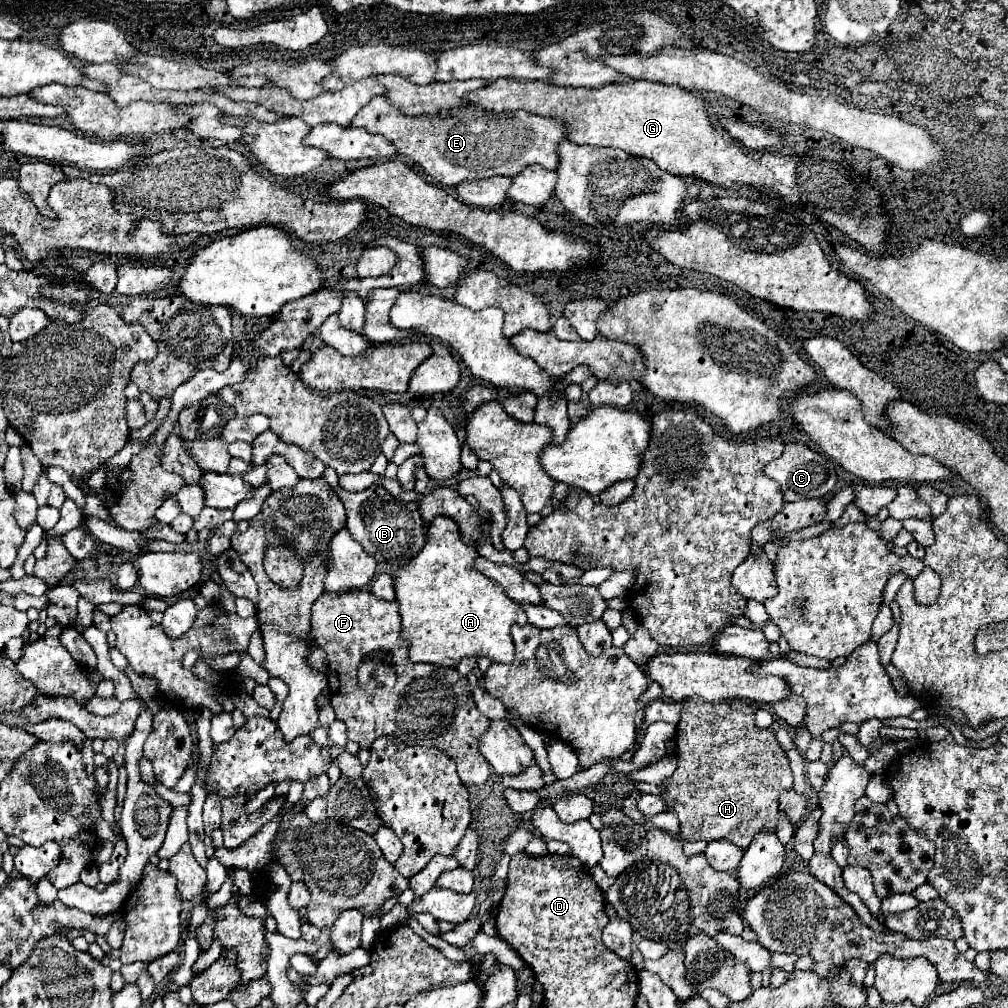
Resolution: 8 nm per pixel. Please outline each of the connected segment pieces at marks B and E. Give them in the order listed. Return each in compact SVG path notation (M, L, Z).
M327 469L323 477L327 479L329 485L337 489L339 499L343 499L347 511L347 529L351 537L357 543L361 543L363 551L367 551L377 563L389 563L393 567L401 567L409 563L415 555L419 555L427 539L427 531L423 521L419 519L417 503L403 503L395 499L391 493L385 491L383 485L371 485L365 491L349 493L337 485L337 473L333 469Z
M375 97L371 99L353 119L353 127L365 127L371 133L381 133L391 143L395 143L397 151L405 157L411 157L415 163L419 163L437 183L455 187L463 181L481 181L489 179L493 175L503 177L517 177L521 169L527 165L543 165L545 169L555 171L559 167L559 155L557 145L567 139L567 123L563 123L557 117L541 117L527 111L515 111L515 113L489 113L481 107L465 107L459 113L453 113L449 117L411 117L395 109L387 97Z

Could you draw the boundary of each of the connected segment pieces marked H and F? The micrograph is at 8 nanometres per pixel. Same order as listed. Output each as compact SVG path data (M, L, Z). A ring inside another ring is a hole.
M689 699L689 703L683 707L681 711L681 719L677 723L677 731L675 731L675 751L673 751L673 757L677 759L677 769L671 777L667 777L659 787L663 789L663 793L659 795L665 805L667 805L667 813L675 813L677 819L679 819L679 833L677 833L677 839L681 841L715 841L715 839L727 839L731 841L733 845L737 845L739 849L747 849L749 843L753 841L753 837L765 829L773 829L775 831L775 825L777 825L777 813L779 813L779 795L783 789L791 787L793 785L793 775L791 775L791 767L789 767L789 761L787 761L787 755L785 751L781 749L775 733L769 729L759 729L755 725L755 709L747 703L747 701L741 701L741 699L725 699L725 701L719 701L719 703L707 703L703 699Z
M365 589L343 591L337 595L323 593L311 609L311 623L317 633L317 645L327 651L327 681L331 691L331 705L347 725L347 737L361 749L369 749L381 735L393 735L407 743L439 747L457 765L463 785L481 785L489 777L489 763L479 751L483 733L491 719L485 717L471 695L471 685L455 667L435 667L427 663L411 663L407 657L409 641L401 637L401 615L397 601L383 601Z

